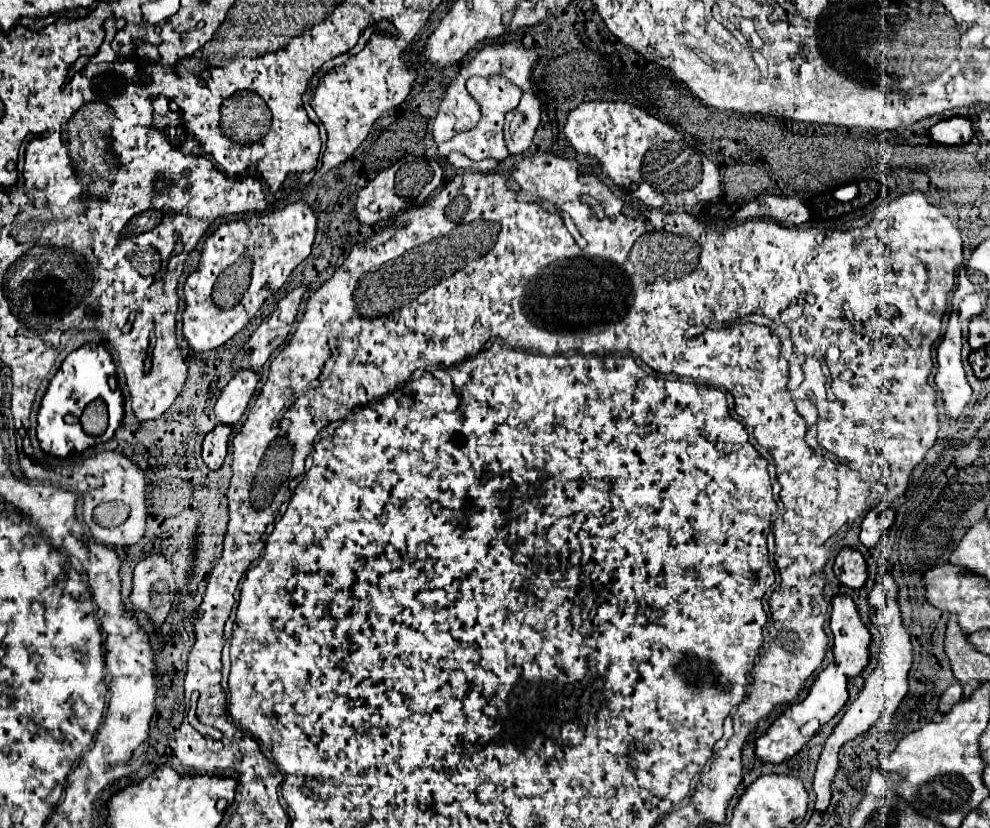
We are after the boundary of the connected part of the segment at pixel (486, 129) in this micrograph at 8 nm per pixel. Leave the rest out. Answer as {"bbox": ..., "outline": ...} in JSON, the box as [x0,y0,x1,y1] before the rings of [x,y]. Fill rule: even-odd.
{"bbox":[438,76,522,162],"outline":[[[472,76],[468,82],[466,82],[466,90],[472,94],[474,100],[480,102],[480,108],[482,108],[482,120],[478,122],[476,128],[472,130],[466,130],[466,132],[458,132],[452,140],[444,142],[444,144],[438,144],[438,152],[442,156],[448,156],[450,152],[460,152],[460,154],[466,154],[470,160],[474,162],[480,162],[484,158],[496,158],[496,160],[504,160],[508,158],[508,148],[504,144],[504,130],[502,130],[502,124],[504,124],[504,114],[508,110],[514,110],[516,104],[520,102],[522,98],[522,90],[514,84],[510,84],[504,76],[492,76],[492,78],[478,78],[478,76]]]}

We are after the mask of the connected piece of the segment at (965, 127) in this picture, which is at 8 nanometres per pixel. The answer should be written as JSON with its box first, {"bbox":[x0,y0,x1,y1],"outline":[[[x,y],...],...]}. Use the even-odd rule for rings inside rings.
{"bbox":[930,116,972,144],"outline":[[[952,116],[932,126],[930,138],[938,144],[968,144],[972,138],[972,124],[964,116]]]}

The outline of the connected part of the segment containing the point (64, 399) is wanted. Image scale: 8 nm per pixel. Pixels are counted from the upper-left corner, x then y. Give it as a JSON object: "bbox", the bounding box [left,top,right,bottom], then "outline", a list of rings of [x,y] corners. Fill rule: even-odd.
{"bbox":[38,344,124,458],"outline":[[[86,344],[86,346],[74,350],[72,354],[66,356],[60,370],[50,380],[48,390],[46,390],[44,398],[42,398],[42,406],[38,410],[38,440],[46,454],[52,454],[52,456],[58,456],[58,458],[68,458],[68,456],[76,456],[78,450],[82,454],[90,446],[96,446],[96,438],[86,436],[82,432],[80,424],[66,424],[64,416],[72,414],[72,416],[80,418],[84,408],[90,402],[98,400],[98,398],[102,398],[104,404],[108,406],[110,424],[120,426],[122,416],[124,416],[122,392],[116,390],[116,388],[110,390],[110,384],[108,384],[108,378],[114,373],[115,365],[112,357],[100,344]]]}

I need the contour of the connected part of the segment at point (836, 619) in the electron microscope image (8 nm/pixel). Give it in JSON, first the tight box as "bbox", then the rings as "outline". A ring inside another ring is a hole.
{"bbox":[830,596,870,678],"outline":[[[834,596],[830,612],[830,628],[834,634],[834,660],[846,678],[858,676],[868,666],[870,632],[858,616],[850,596]]]}

